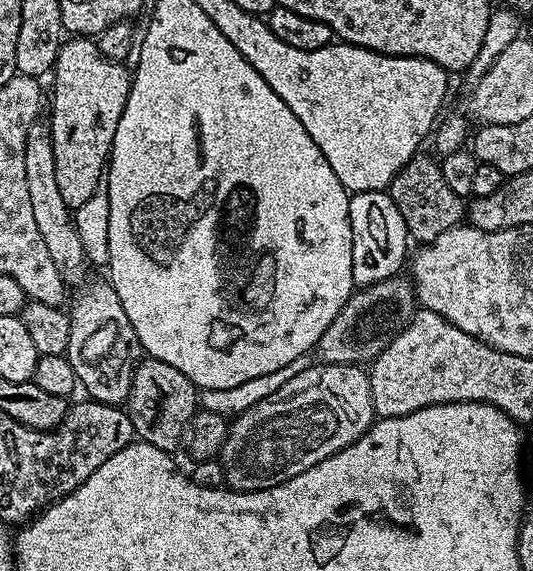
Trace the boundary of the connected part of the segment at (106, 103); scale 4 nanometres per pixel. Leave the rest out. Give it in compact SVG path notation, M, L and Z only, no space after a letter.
M73 37L62 42L61 51L57 54L57 66L52 74L53 79L53 112L49 115L47 130L53 138L55 153L55 182L59 185L59 193L63 201L67 201L70 209L85 204L95 193L95 189L103 186L103 176L107 171L109 153L113 150L115 129L119 125L119 117L123 117L123 109L127 105L131 75L120 63L112 63L99 53L96 42L89 37Z

